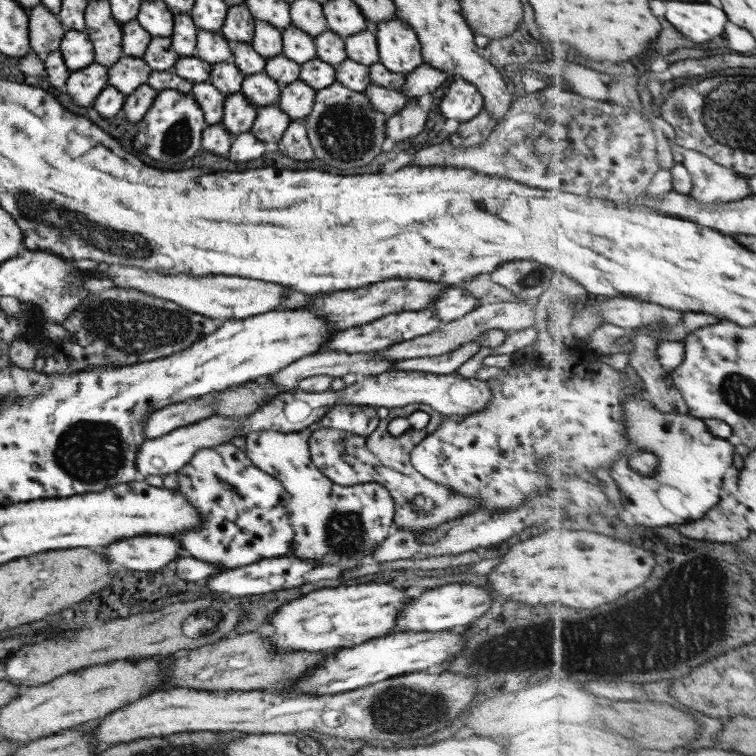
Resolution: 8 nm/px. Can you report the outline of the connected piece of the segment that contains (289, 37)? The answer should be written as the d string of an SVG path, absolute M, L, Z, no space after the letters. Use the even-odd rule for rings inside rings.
M289 24L280 31L282 47L281 52L285 58L293 60L296 64L304 64L309 59L315 58L313 36L307 36L303 30Z

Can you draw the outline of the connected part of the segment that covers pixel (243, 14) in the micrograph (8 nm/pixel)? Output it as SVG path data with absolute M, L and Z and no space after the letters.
M245 2L235 4L227 9L227 14L220 28L220 34L227 41L251 42L254 31L254 20L245 6Z

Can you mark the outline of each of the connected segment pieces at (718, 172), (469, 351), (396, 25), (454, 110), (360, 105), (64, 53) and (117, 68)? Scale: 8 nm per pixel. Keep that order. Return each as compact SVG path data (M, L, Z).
M684 148L683 163L692 174L695 184L688 195L705 206L732 203L753 196L749 179L717 164L703 153Z
M471 341L462 344L450 353L439 356L410 358L398 360L391 365L390 370L419 371L435 375L454 374L463 362L467 361L471 355L479 350L479 344Z
M397 16L378 23L374 35L379 64L387 71L405 76L422 64L420 44L415 32Z
M456 79L447 86L447 93L441 98L438 108L441 114L447 118L453 118L459 123L471 120L483 105L482 97L477 89L465 82Z
M333 82L327 88L315 91L314 104L311 112L303 119L306 128L306 136L314 152L314 164L329 164L335 168L359 168L373 160L381 152L381 144L384 141L384 129L386 117L373 110L366 95L359 92L352 92L349 88Z
M64 31L58 50L69 72L86 68L94 61L93 46L84 31Z
M123 55L106 72L106 85L117 88L121 95L127 96L137 86L146 83L151 71L141 57Z

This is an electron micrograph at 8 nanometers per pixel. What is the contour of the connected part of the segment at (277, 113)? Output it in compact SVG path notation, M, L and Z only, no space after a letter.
M275 103L263 108L257 107L255 120L248 132L263 144L277 144L290 121L289 116L283 114Z

